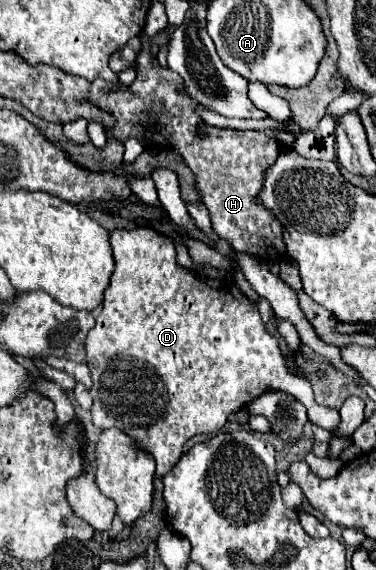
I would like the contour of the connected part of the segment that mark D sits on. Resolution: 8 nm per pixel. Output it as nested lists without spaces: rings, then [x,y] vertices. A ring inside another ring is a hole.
[[[140,226],[140,228],[114,228],[110,230],[110,246],[112,246],[112,254],[114,254],[114,272],[112,272],[112,278],[110,278],[110,284],[104,292],[104,302],[102,302],[102,312],[100,316],[96,318],[96,326],[88,332],[86,336],[86,364],[90,368],[90,376],[92,376],[92,388],[90,388],[90,396],[94,400],[94,406],[92,406],[92,420],[98,428],[120,428],[124,434],[128,434],[134,444],[152,454],[154,462],[156,462],[156,476],[158,478],[164,478],[174,466],[176,466],[176,460],[180,460],[182,456],[182,450],[184,450],[184,444],[196,436],[196,434],[214,434],[218,432],[228,416],[236,410],[240,410],[242,406],[250,404],[252,400],[256,400],[258,396],[262,396],[264,392],[272,392],[272,390],[284,390],[292,396],[296,396],[308,410],[310,414],[310,422],[326,428],[326,430],[332,430],[336,424],[338,424],[338,412],[334,408],[324,408],[324,406],[318,406],[314,402],[314,394],[312,394],[312,386],[310,382],[302,376],[296,376],[290,372],[290,368],[286,368],[286,358],[280,350],[280,344],[278,344],[278,338],[272,336],[266,328],[264,328],[264,320],[260,316],[260,310],[256,308],[256,304],[252,304],[240,290],[238,286],[228,280],[212,280],[212,278],[204,278],[200,276],[198,272],[194,270],[186,270],[178,264],[178,258],[176,258],[176,246],[172,244],[172,240],[168,240],[168,236],[156,232],[154,228],[150,226]]]

